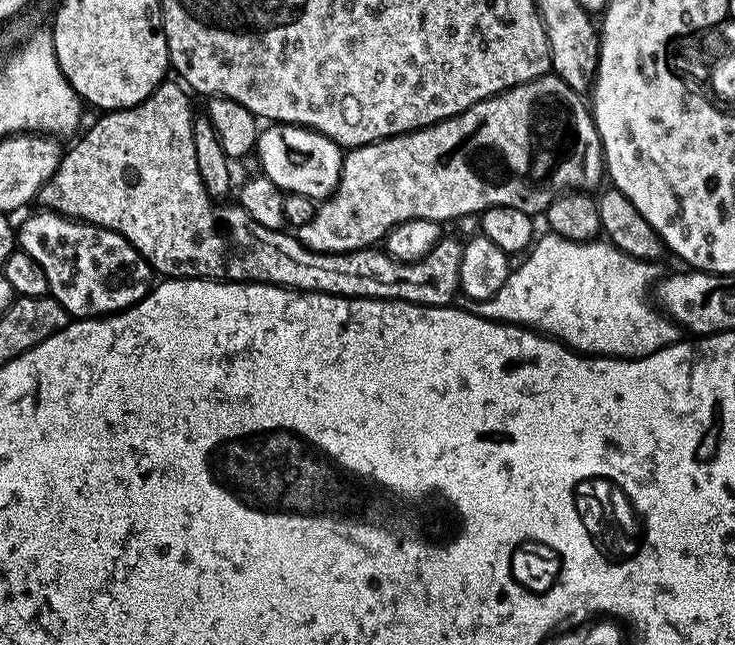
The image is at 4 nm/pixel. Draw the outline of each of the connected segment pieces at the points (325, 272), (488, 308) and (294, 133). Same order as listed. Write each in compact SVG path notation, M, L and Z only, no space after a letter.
M168 78L165 79L164 83L159 84L141 104L135 104L133 108L105 111L101 115L104 117L94 121L89 128L87 125L83 129L82 135L75 141L77 144L69 152L67 149L61 155L58 170L42 186L38 197L39 207L50 212L58 212L61 216L68 216L72 220L82 220L85 224L96 224L98 227L109 228L110 231L124 236L151 264L153 273L164 278L207 278L225 282L277 284L279 288L291 288L297 292L325 292L331 296L351 296L358 300L401 300L407 304L421 304L427 308L447 308L455 301L452 300L455 296L461 295L458 273L461 272L464 245L459 239L456 241L452 236L445 235L421 260L396 260L388 255L387 251L376 246L354 249L353 252L344 253L315 252L307 248L301 240L297 240L291 231L275 232L262 226L262 222L254 222L254 218L250 218L250 214L246 214L246 210L240 207L239 203L213 200L211 194L206 190L206 186L202 184L202 174L198 174L198 158L194 158L194 134L192 133L194 111L192 112L191 98L193 99L189 89L183 83Z
M547 234L533 243L530 251L523 257L524 260L520 265L513 267L508 273L506 282L502 286L502 290L498 290L498 294L494 294L491 300L470 300L465 299L462 307L464 311L481 316L487 320L498 320L502 324L518 324L526 328L531 328L541 334L547 334L562 344L568 345L569 348L581 353L591 354L594 356L618 356L621 358L635 358L637 356L649 356L655 352L668 348L671 344L679 344L682 340L682 329L676 321L665 316L663 311L650 299L650 293L653 291L654 285L658 279L656 273L657 265L655 263L639 260L630 254L626 254L622 250L618 250L613 244L608 243L607 239L597 238L595 240L567 240L555 234Z
M269 123L256 139L255 155L260 155L259 171L274 182L280 191L302 195L306 199L321 202L327 199L339 184L345 153L339 144L312 128L297 124Z

